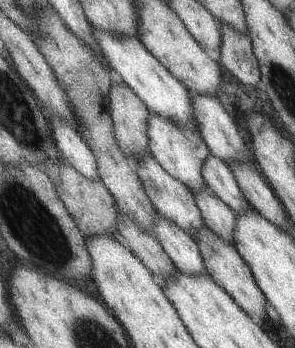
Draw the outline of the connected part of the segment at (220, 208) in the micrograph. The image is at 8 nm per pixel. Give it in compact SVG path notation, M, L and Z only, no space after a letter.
M208 187L193 192L194 200L206 225L223 241L233 244L235 212L218 198Z

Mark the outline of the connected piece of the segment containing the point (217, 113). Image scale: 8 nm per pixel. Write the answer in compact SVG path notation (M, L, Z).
M190 94L193 116L212 155L226 164L247 162L249 146L242 139L234 119L214 95Z

